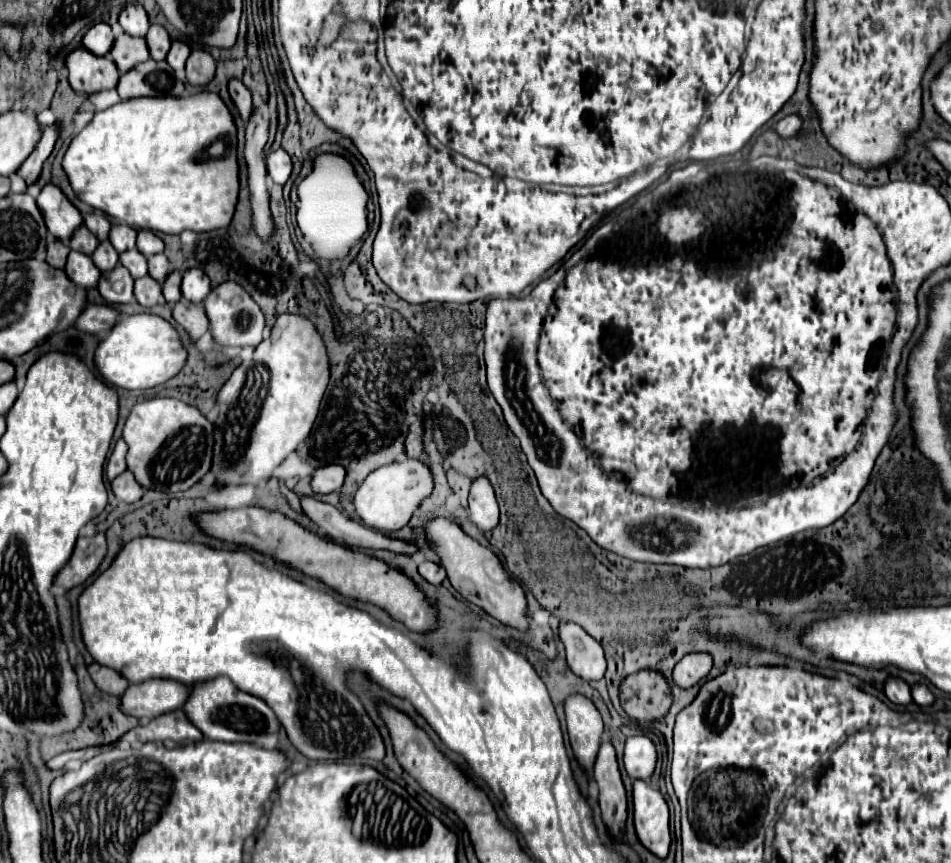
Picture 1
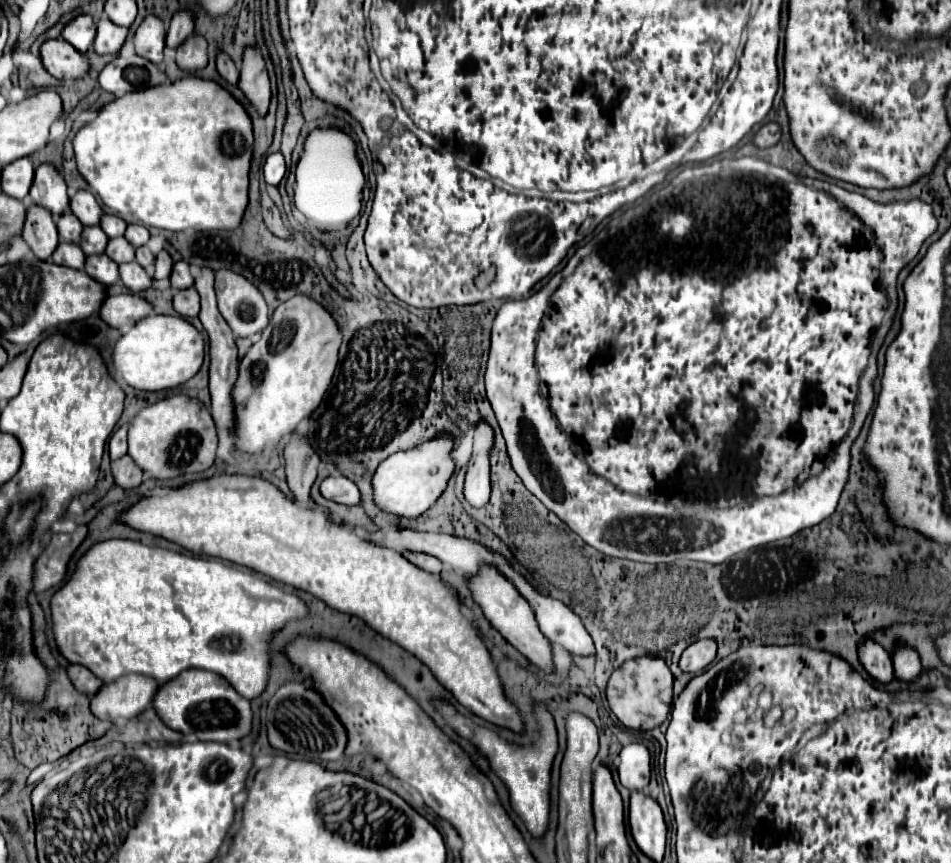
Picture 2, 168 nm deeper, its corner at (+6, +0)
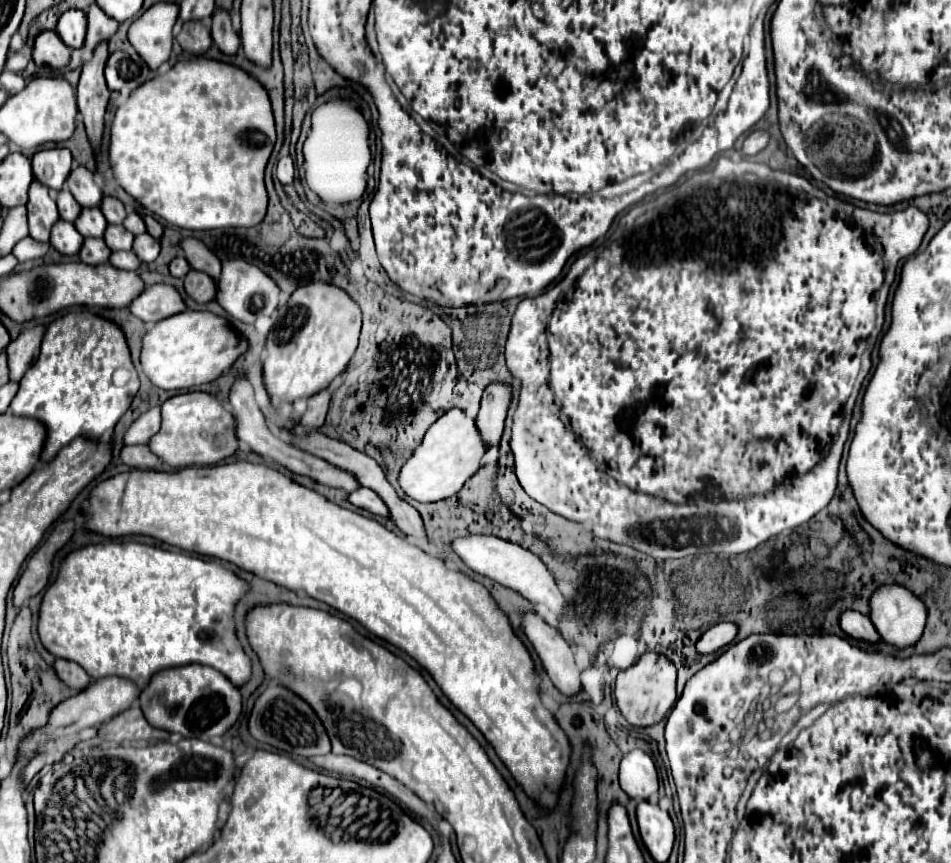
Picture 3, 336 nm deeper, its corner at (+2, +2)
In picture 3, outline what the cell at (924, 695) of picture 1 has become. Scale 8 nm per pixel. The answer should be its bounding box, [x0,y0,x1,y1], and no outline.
[870,585,926,649]

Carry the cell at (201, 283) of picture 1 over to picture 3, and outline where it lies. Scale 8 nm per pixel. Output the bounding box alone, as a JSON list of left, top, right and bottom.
[170,257,190,277]

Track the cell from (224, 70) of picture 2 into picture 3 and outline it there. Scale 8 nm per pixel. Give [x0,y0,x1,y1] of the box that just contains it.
[212,11,240,55]

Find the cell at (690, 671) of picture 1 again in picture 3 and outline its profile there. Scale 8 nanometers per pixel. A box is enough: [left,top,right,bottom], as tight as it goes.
[696,623,736,655]

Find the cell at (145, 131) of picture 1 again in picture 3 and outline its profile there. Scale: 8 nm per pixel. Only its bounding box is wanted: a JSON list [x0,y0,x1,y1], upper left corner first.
[108,57,276,229]

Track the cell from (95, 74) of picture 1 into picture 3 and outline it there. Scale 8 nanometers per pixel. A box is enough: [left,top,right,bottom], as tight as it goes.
[34,31,70,69]

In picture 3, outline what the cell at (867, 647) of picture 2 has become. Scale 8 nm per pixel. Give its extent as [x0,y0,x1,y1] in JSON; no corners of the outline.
[840,613,882,643]

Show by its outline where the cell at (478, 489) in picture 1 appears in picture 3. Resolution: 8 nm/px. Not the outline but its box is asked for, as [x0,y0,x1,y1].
[476,383,510,449]

